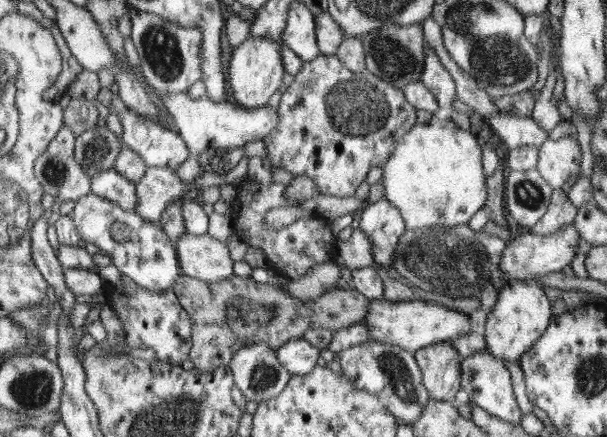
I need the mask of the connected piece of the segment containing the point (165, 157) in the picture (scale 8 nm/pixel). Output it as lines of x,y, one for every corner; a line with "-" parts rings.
126,109
121,117
123,145
138,154
146,167
178,169
188,160
189,148
178,132
161,127
154,119

